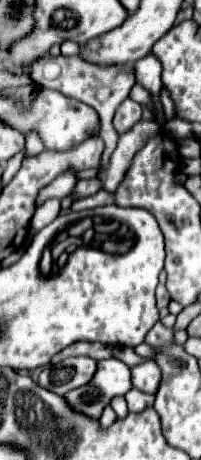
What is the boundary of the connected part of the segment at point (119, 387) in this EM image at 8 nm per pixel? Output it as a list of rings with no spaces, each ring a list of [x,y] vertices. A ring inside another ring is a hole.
[[[107,358],[97,362],[97,372],[85,386],[65,394],[67,402],[91,418],[99,418],[103,408],[111,402],[113,396],[123,396],[131,390],[129,366],[117,358]]]

